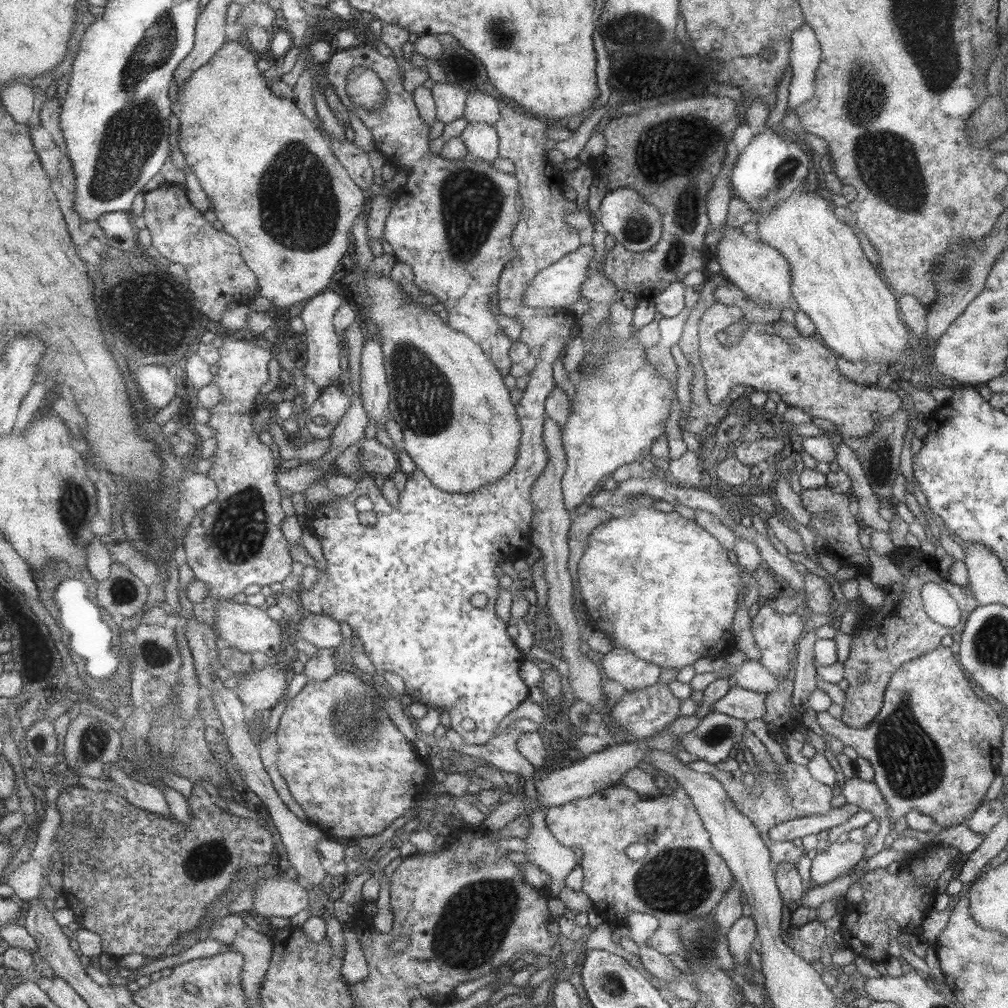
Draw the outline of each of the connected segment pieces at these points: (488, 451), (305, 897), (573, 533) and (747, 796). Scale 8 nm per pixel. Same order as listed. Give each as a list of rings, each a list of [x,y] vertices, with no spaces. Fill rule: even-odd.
[[[356,265],[355,269],[359,277],[359,286],[366,293],[369,300],[369,309],[365,309],[367,322],[381,337],[386,362],[386,374],[390,387],[390,417],[400,425],[403,432],[403,440],[400,446],[407,452],[416,464],[416,467],[419,467],[432,480],[435,486],[451,494],[471,494],[481,486],[487,486],[492,484],[492,482],[497,482],[502,476],[506,476],[512,467],[515,466],[515,462],[518,461],[518,448],[522,436],[522,427],[521,422],[517,422],[518,416],[515,416],[515,410],[513,410],[516,406],[513,406],[511,400],[509,400],[509,390],[503,386],[498,369],[482,353],[482,348],[477,343],[473,343],[461,332],[451,330],[451,327],[447,324],[443,324],[443,320],[437,314],[437,307],[425,308],[408,303],[405,298],[407,293],[399,287],[398,283],[395,283],[386,276],[382,276],[382,274],[376,274],[374,271],[362,274]]]
[[[262,878],[256,881],[252,902],[253,915],[265,919],[271,916],[293,918],[309,906],[309,889],[297,884],[297,881],[281,878]]]
[[[591,508],[572,521],[570,533],[570,562],[567,568],[570,570],[571,582],[577,582],[577,565],[587,548],[590,532],[601,522],[607,522],[610,516],[598,508]]]
[[[693,758],[693,760],[689,762],[684,762],[684,766],[690,768],[693,772],[704,772],[705,774],[709,774],[711,777],[713,777],[713,779],[721,782],[721,789],[725,791],[727,799],[729,799],[729,801],[734,804],[735,809],[739,811],[741,815],[744,815],[747,820],[753,824],[753,827],[757,829],[757,835],[761,837],[761,841],[763,841],[763,843],[765,843],[765,846],[768,848],[773,868],[776,868],[777,865],[781,865],[781,863],[791,863],[791,865],[796,868],[801,855],[805,853],[805,851],[801,846],[793,846],[791,842],[783,841],[779,843],[773,843],[773,841],[771,841],[768,836],[769,830],[771,830],[771,828],[775,828],[775,826],[783,822],[795,820],[795,818],[823,815],[831,809],[830,800],[833,797],[833,794],[831,794],[832,787],[825,787],[823,784],[819,784],[819,782],[813,780],[813,777],[805,772],[803,765],[793,764],[788,761],[785,763],[785,765],[776,764],[776,769],[778,770],[778,776],[776,776],[776,778],[768,778],[768,776],[766,776],[766,772],[762,772],[762,770],[758,768],[760,774],[762,775],[763,781],[758,784],[753,784],[749,790],[747,790],[747,787],[743,785],[742,780],[734,780],[732,778],[732,774],[729,771],[717,770],[713,764],[709,764],[708,762]]]

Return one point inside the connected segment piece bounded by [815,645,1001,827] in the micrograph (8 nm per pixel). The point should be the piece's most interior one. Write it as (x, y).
(941, 766)

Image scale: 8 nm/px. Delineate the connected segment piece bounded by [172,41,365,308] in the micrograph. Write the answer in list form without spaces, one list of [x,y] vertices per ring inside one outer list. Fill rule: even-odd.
[[[228,41],[217,54],[201,67],[191,78],[179,89],[178,100],[172,106],[172,112],[179,120],[179,149],[185,156],[185,160],[193,174],[197,176],[207,197],[213,204],[214,212],[218,220],[223,224],[223,230],[232,234],[238,241],[242,250],[245,262],[255,271],[258,276],[258,283],[261,286],[261,295],[265,296],[273,305],[281,308],[295,306],[303,300],[310,301],[317,295],[328,289],[331,278],[341,267],[342,260],[347,254],[347,248],[351,244],[352,229],[359,214],[364,213],[365,192],[355,184],[350,177],[348,170],[343,166],[339,157],[334,153],[331,140],[323,136],[323,132],[315,126],[313,120],[309,120],[295,101],[279,98],[271,92],[267,86],[268,79],[261,75],[257,68],[258,57],[255,56],[245,45],[237,41]]]

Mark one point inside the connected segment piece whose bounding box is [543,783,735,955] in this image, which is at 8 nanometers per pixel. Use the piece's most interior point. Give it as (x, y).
(681, 877)

